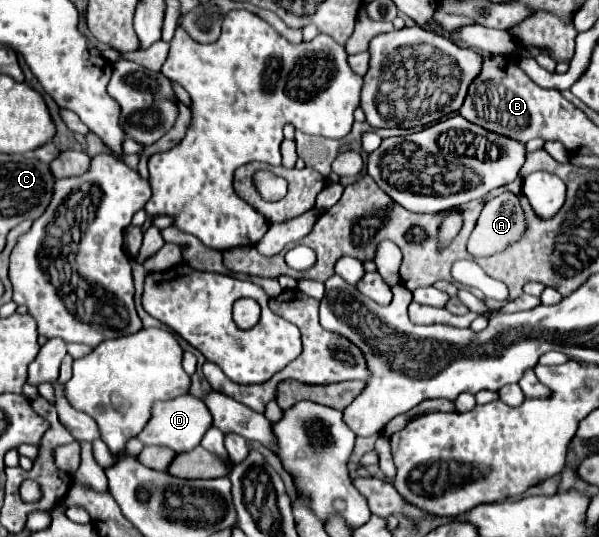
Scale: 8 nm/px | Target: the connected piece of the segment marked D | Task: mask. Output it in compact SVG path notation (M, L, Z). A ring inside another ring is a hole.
M185 394L167 402L155 402L151 410L151 418L147 426L137 434L137 438L145 446L165 446L165 448L171 448L175 454L183 454L197 448L201 438L211 426L213 426L213 420L207 408L203 408L203 402L191 394Z

